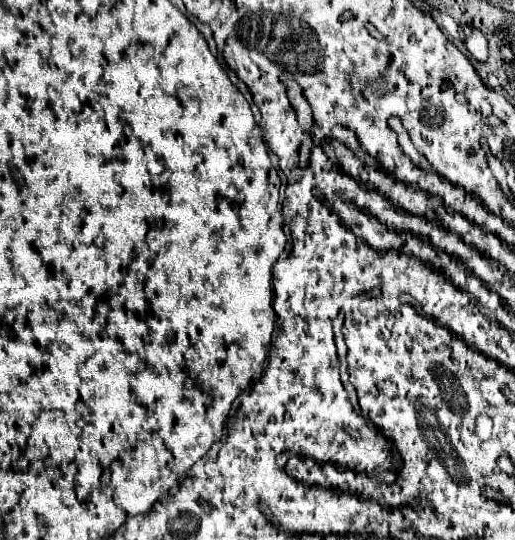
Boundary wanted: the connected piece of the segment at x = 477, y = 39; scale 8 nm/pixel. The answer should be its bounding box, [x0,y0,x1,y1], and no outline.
[466,29,488,63]

